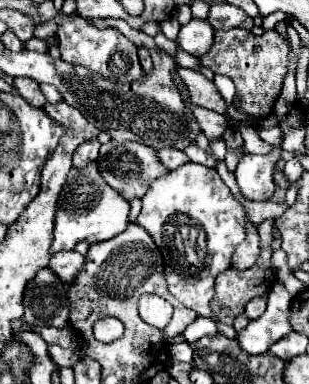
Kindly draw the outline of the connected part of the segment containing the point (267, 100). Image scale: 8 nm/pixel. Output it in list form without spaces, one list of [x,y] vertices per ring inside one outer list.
[[[229,29],[215,31],[215,41],[211,49],[201,57],[201,63],[213,73],[221,73],[233,79],[233,83],[237,85],[237,93],[241,95],[241,111],[261,119],[271,113],[273,103],[283,87],[283,79],[287,73],[287,53],[289,47],[277,31],[265,31],[257,37],[245,29]]]

